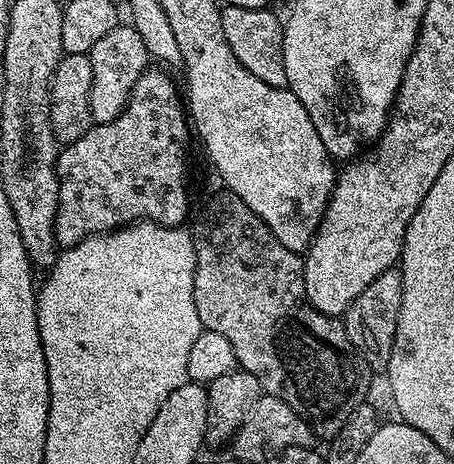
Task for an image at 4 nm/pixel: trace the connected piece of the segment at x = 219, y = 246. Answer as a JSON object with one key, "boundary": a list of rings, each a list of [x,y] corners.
{"boundary":[[[219,190],[216,196],[208,198],[207,205],[200,210],[199,216],[200,220],[195,225],[190,225],[189,228],[195,251],[193,302],[197,306],[197,318],[201,318],[206,331],[221,334],[227,339],[229,346],[233,346],[236,365],[242,371],[253,374],[253,378],[257,378],[260,389],[266,395],[281,398],[281,402],[288,404],[295,413],[306,420],[316,437],[330,438],[335,436],[337,430],[341,430],[341,426],[345,426],[345,422],[349,422],[349,414],[353,414],[353,410],[357,410],[357,406],[368,399],[367,391],[370,390],[371,379],[373,379],[373,373],[363,361],[363,356],[355,349],[353,342],[349,342],[349,334],[343,329],[342,319],[321,314],[307,301],[305,286],[303,285],[303,256],[281,246],[281,242],[277,242],[277,238],[271,233],[269,226],[265,226],[265,222],[261,222],[261,218],[257,218],[257,214],[253,214],[253,210],[249,210],[249,206],[245,206],[245,202],[241,202],[241,198],[237,198],[237,194]]]}

